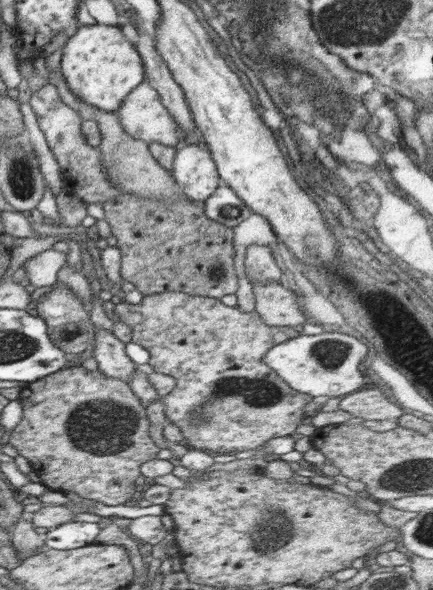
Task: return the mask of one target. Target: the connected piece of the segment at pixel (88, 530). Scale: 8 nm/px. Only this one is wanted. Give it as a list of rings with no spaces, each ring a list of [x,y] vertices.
[[[78,523],[60,525],[48,530],[43,543],[49,550],[70,550],[94,544],[94,540],[101,532],[99,523]]]

